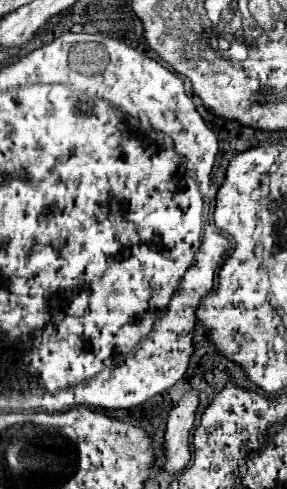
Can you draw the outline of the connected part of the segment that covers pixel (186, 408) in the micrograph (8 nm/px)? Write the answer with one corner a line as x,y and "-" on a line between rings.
189,390
169,412
165,430
165,468
181,470
189,454
189,436
195,426
195,412
199,408
199,390

